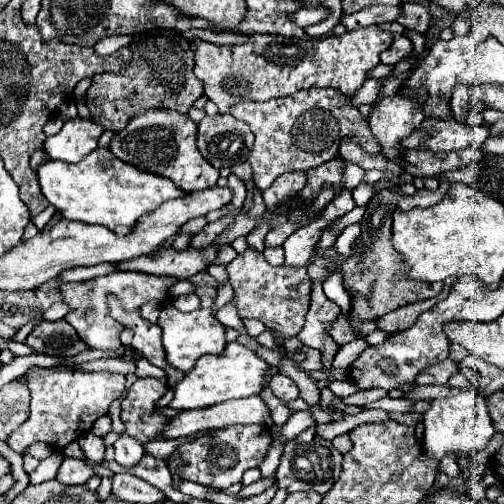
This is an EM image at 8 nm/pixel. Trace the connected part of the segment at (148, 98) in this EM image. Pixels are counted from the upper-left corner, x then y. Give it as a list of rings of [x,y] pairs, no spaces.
[[[160,30],[140,34],[138,40],[130,44],[134,58],[122,74],[98,74],[86,92],[86,106],[92,112],[92,120],[104,130],[118,134],[134,116],[146,110],[164,108],[188,114],[194,100],[204,94],[204,84],[194,76],[194,52],[190,42],[178,32]]]

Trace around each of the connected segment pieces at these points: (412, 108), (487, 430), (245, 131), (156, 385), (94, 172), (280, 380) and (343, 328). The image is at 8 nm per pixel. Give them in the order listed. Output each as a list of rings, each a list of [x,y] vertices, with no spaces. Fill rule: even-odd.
[[[394,94],[390,98],[384,96],[374,104],[368,122],[374,138],[382,148],[380,154],[384,154],[388,160],[404,164],[402,160],[404,148],[400,146],[400,142],[408,134],[412,134],[412,130],[418,130],[420,122],[424,120],[420,102],[424,102],[424,94],[420,94],[414,100]]]
[[[452,388],[448,398],[432,400],[430,410],[424,414],[424,452],[436,460],[450,454],[470,456],[472,452],[484,450],[494,436],[492,420],[488,416],[486,400],[476,390]]]
[[[230,114],[206,116],[198,124],[198,150],[214,168],[244,162],[252,144],[254,136],[250,126]]]
[[[144,378],[144,380],[136,380],[132,384],[132,388],[128,390],[126,398],[122,400],[122,422],[126,424],[126,434],[134,436],[138,442],[146,444],[148,440],[152,440],[152,436],[156,432],[160,432],[162,424],[166,422],[164,416],[156,414],[156,400],[166,392],[166,384],[156,380],[156,378]]]
[[[96,148],[78,164],[48,160],[38,166],[38,178],[42,194],[54,208],[60,210],[62,218],[102,224],[118,236],[130,234],[138,218],[150,214],[166,200],[184,196],[184,190],[180,190],[170,178],[160,178],[158,174],[146,174],[144,170],[132,168],[104,148]]]
[[[274,374],[272,380],[270,380],[270,388],[272,392],[282,400],[282,402],[288,402],[288,400],[294,400],[298,398],[298,388],[296,384],[288,378],[288,376],[282,376],[282,374]]]
[[[340,316],[338,320],[334,320],[330,336],[332,336],[338,344],[346,344],[346,342],[350,342],[350,340],[354,340],[354,338],[360,338],[356,332],[352,332],[352,330],[350,330],[348,322],[346,322],[342,316]]]

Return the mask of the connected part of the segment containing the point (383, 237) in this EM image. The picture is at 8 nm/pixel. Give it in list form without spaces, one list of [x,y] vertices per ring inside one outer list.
[[[380,190],[372,196],[372,204],[366,208],[362,218],[362,234],[358,236],[360,242],[364,242],[360,262],[356,258],[348,258],[342,266],[344,270],[344,286],[352,294],[354,292],[354,314],[358,320],[368,318],[380,318],[404,304],[434,298],[440,294],[444,282],[416,282],[406,276],[408,268],[400,262],[398,252],[392,248],[390,234],[392,234],[392,214],[398,208],[398,194],[390,190]]]

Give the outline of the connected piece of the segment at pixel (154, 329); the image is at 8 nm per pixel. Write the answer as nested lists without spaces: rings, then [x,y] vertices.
[[[108,294],[106,298],[108,306],[110,306],[110,314],[112,318],[116,318],[124,328],[134,330],[134,338],[132,338],[132,348],[138,350],[140,354],[144,354],[154,366],[160,366],[166,370],[168,376],[168,386],[172,388],[176,382],[180,382],[180,378],[184,376],[182,372],[178,372],[176,368],[168,366],[168,362],[164,360],[164,348],[162,348],[162,336],[160,336],[160,326],[148,322],[146,318],[140,316],[140,310],[124,310],[122,302],[114,296]]]

